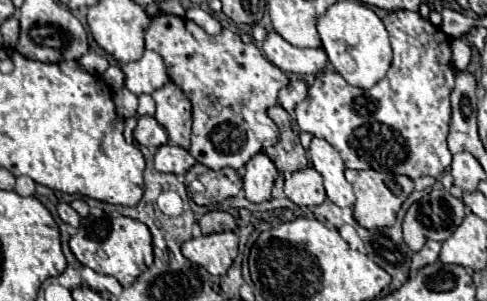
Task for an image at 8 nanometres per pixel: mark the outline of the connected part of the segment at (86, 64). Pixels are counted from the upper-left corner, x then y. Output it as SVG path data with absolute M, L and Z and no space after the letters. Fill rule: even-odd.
M95 52L85 54L85 56L79 60L79 64L81 64L81 68L85 68L87 72L93 72L93 74L97 74L97 76L101 76L101 74L109 68L109 60L107 60L107 56L103 56L103 54L95 54Z

